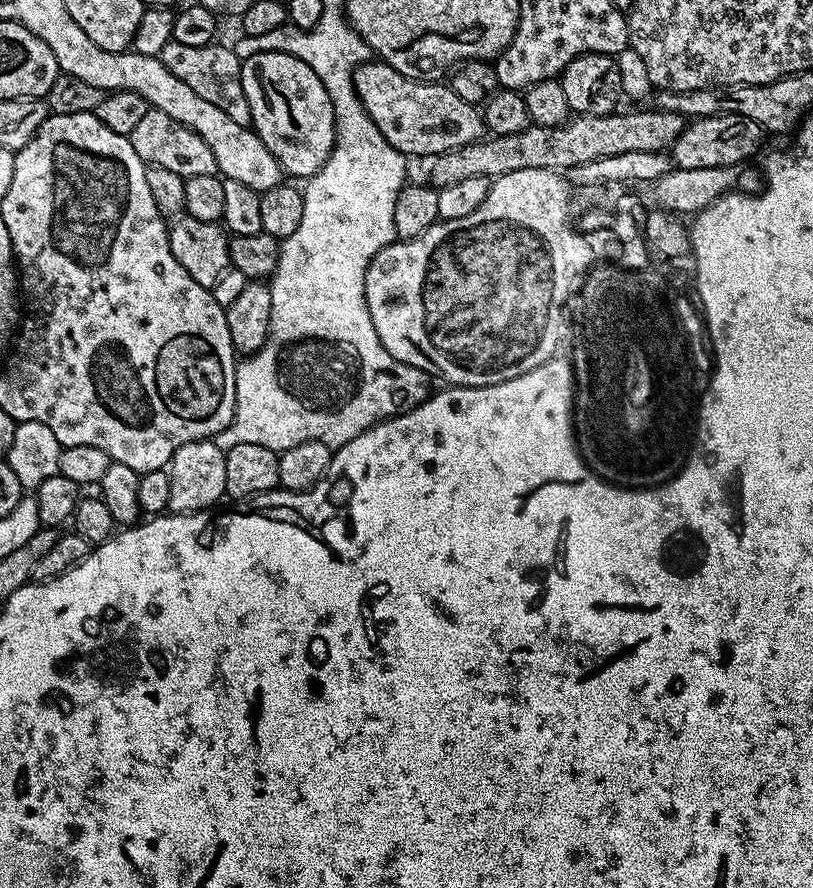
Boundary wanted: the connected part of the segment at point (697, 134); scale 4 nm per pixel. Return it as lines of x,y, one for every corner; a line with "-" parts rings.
726,114
721,116
701,116
685,123
682,134
670,149
672,163
677,168
698,170
702,166
730,166
735,168
743,165
743,160
751,158
759,150
760,139
766,133
754,118
742,118
742,114

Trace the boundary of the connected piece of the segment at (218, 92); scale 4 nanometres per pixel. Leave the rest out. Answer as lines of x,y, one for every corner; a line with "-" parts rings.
171,39
162,47
159,58
166,70
170,70
170,74
182,78
182,82
186,82
186,86
190,86
190,90
194,90
201,98
206,98
206,102
230,114
234,122
251,125
250,102
246,102
246,94
242,90
241,57
223,48
220,42
206,46
182,46
182,42

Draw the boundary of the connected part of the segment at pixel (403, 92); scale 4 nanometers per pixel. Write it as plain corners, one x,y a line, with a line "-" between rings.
383,62
356,65
352,81
358,98
370,114
374,126
382,130
382,138
405,157
441,156
451,148
466,146
485,135
484,117
473,105
467,104
444,82
411,80

